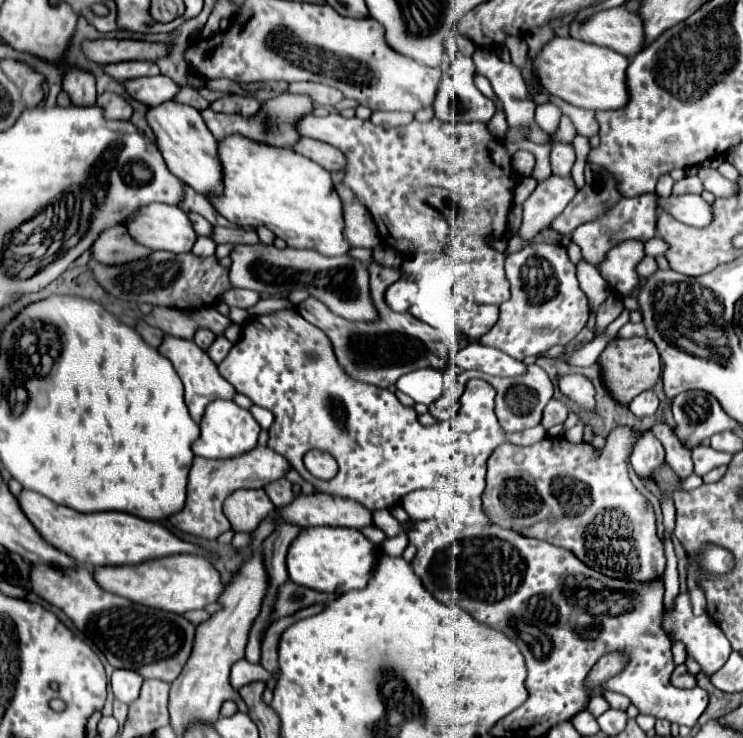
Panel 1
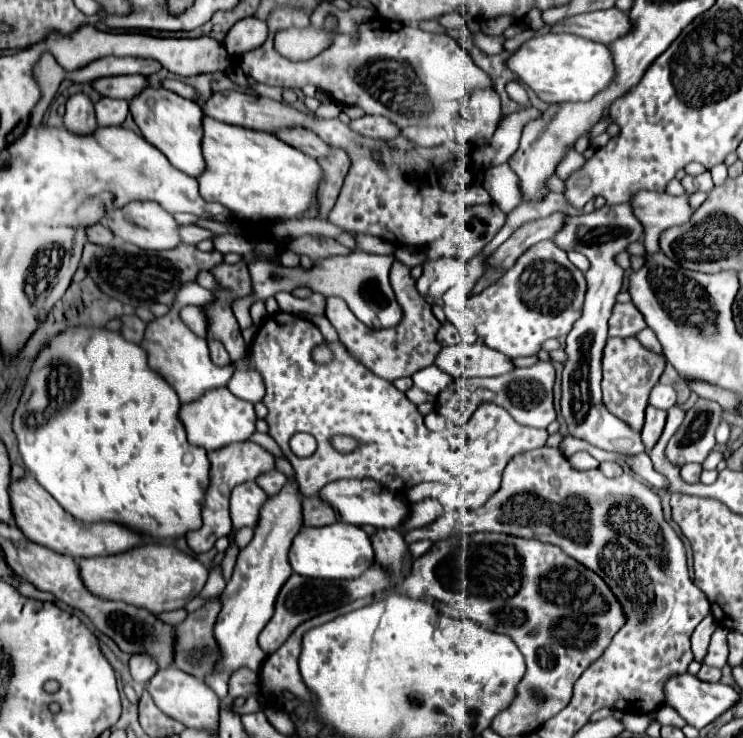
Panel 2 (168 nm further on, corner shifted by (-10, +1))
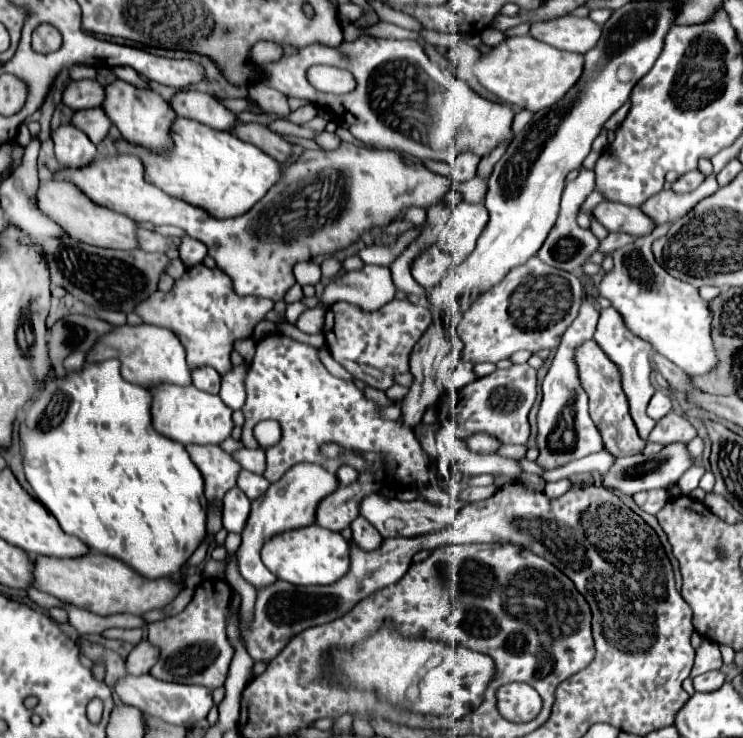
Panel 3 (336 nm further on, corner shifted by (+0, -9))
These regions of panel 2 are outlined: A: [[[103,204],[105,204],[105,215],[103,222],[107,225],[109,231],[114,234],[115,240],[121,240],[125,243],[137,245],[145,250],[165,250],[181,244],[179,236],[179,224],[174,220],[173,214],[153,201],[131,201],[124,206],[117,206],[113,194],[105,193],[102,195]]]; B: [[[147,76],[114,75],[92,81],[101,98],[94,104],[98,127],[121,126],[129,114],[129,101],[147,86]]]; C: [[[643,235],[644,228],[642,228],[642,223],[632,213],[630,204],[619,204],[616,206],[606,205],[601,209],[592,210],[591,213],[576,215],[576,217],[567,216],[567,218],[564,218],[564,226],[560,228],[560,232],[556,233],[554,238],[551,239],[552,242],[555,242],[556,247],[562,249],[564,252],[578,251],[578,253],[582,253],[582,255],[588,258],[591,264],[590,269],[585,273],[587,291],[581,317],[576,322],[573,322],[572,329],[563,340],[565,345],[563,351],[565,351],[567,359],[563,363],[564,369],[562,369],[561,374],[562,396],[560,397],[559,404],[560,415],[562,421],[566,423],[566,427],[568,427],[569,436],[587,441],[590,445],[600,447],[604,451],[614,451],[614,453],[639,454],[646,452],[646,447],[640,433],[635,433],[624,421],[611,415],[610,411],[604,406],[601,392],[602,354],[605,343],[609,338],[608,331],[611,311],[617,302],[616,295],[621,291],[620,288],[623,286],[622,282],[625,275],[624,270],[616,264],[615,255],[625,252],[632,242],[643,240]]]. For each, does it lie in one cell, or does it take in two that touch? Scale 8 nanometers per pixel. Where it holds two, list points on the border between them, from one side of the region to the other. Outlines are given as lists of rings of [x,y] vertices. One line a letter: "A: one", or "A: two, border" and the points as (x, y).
A: one
B: two, border (101, 96), (123, 98), (128, 101)
C: one

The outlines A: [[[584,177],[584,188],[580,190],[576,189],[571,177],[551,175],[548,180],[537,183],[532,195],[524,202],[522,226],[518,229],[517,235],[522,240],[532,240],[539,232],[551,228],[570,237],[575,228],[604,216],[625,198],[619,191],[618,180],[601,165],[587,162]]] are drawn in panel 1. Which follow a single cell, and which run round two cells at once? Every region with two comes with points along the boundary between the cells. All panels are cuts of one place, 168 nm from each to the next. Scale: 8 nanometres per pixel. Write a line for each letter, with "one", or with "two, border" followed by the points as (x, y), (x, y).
A: two, border (577, 190), (573, 198), (551, 222), (550, 227)

